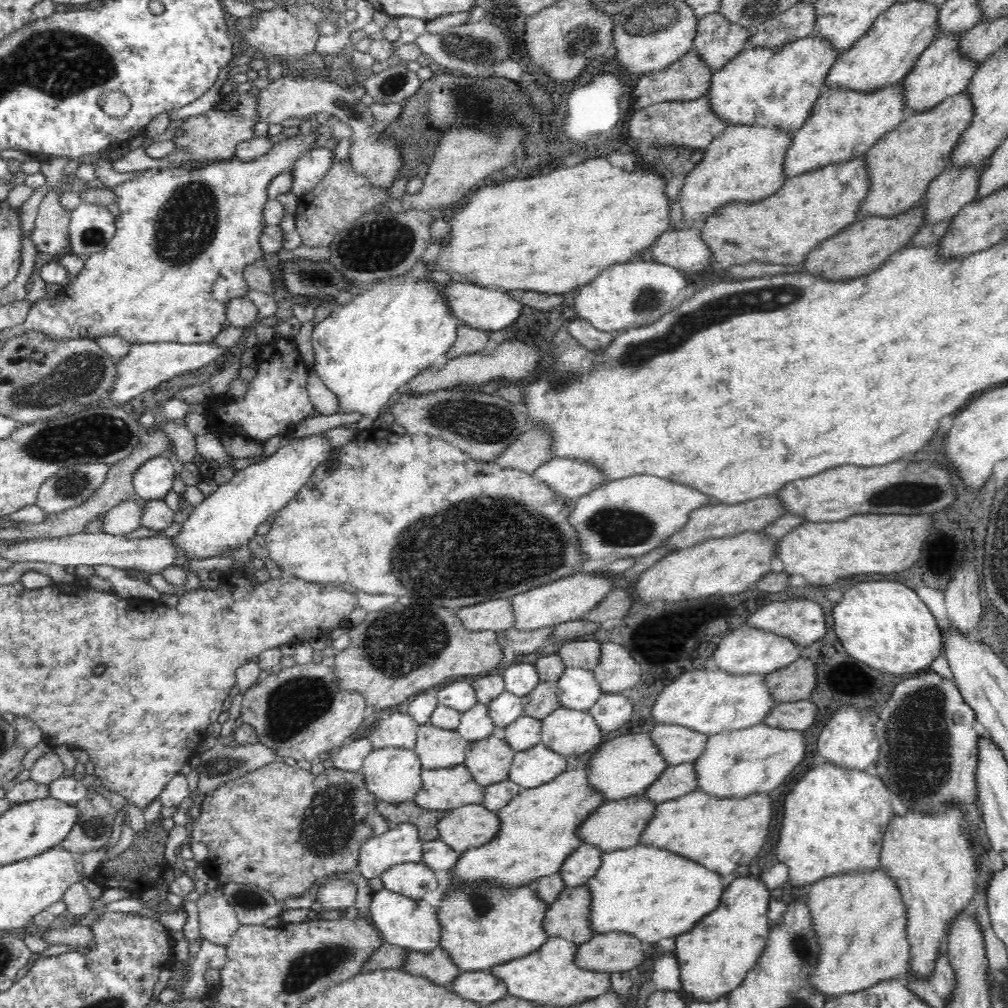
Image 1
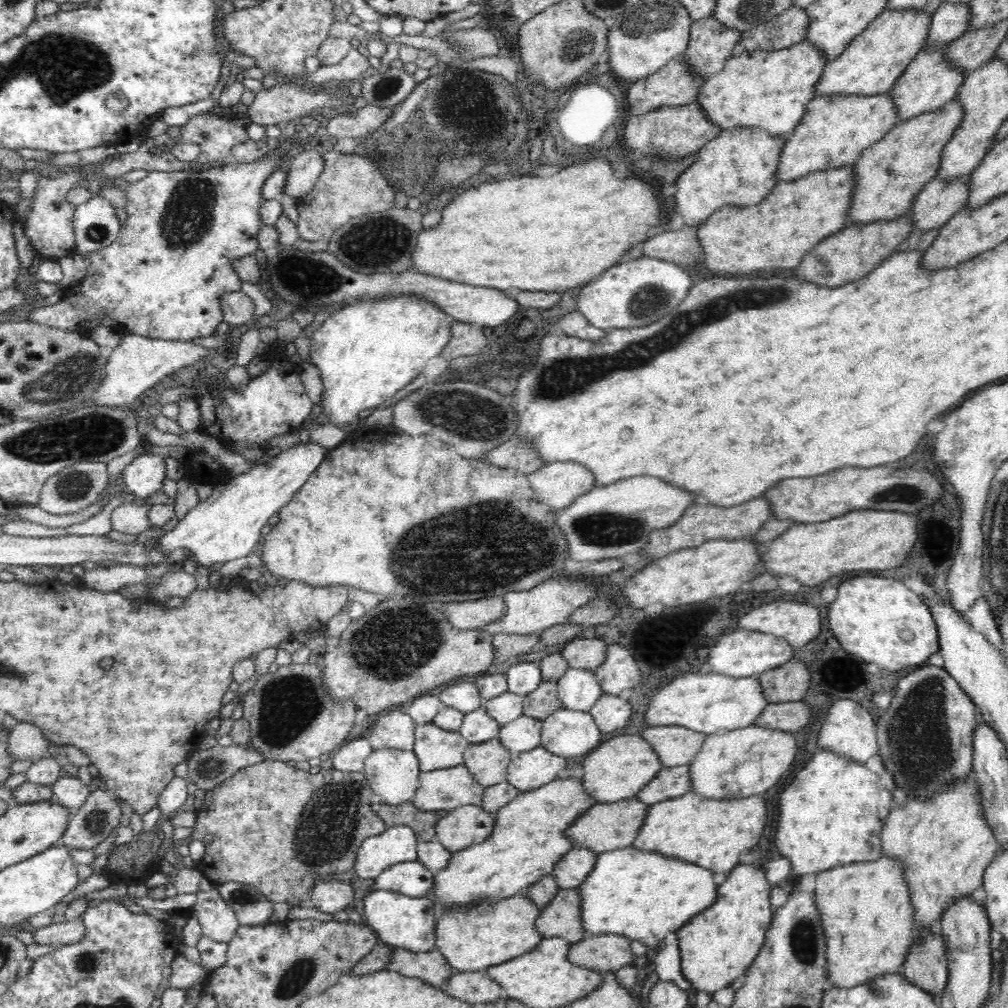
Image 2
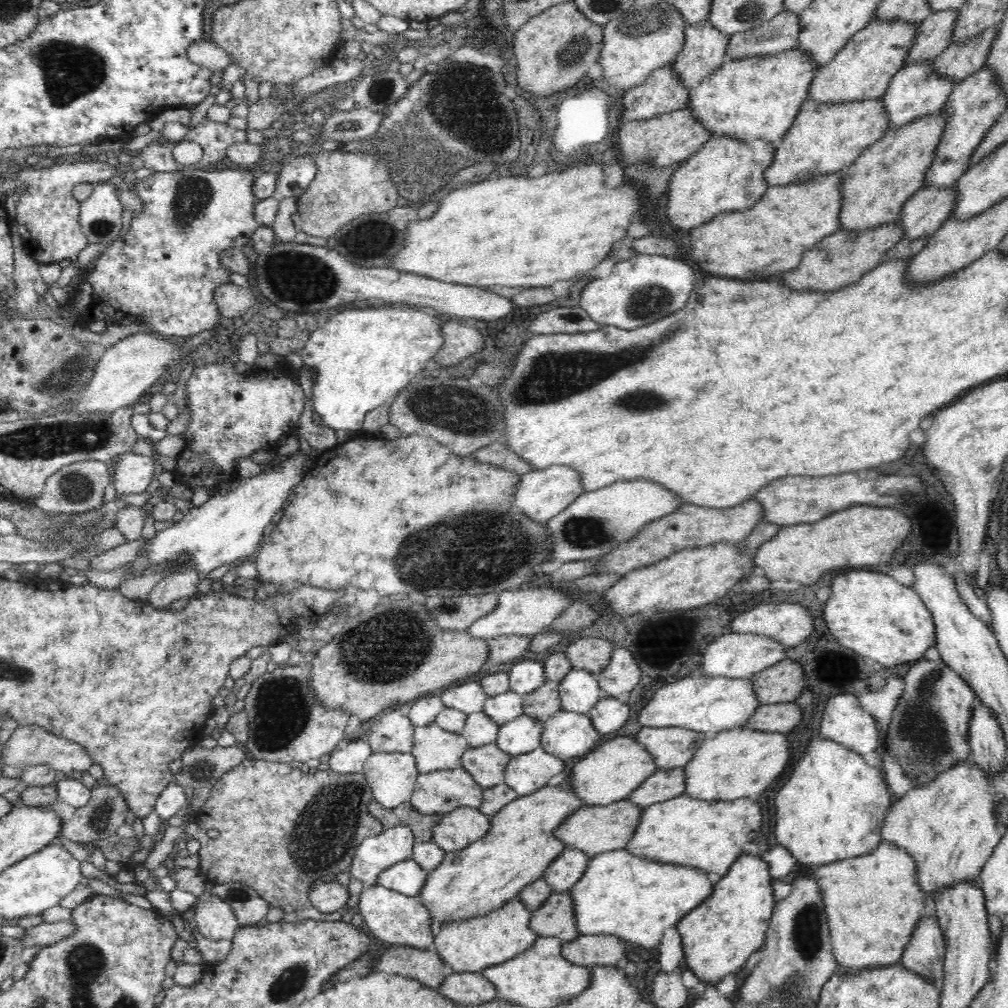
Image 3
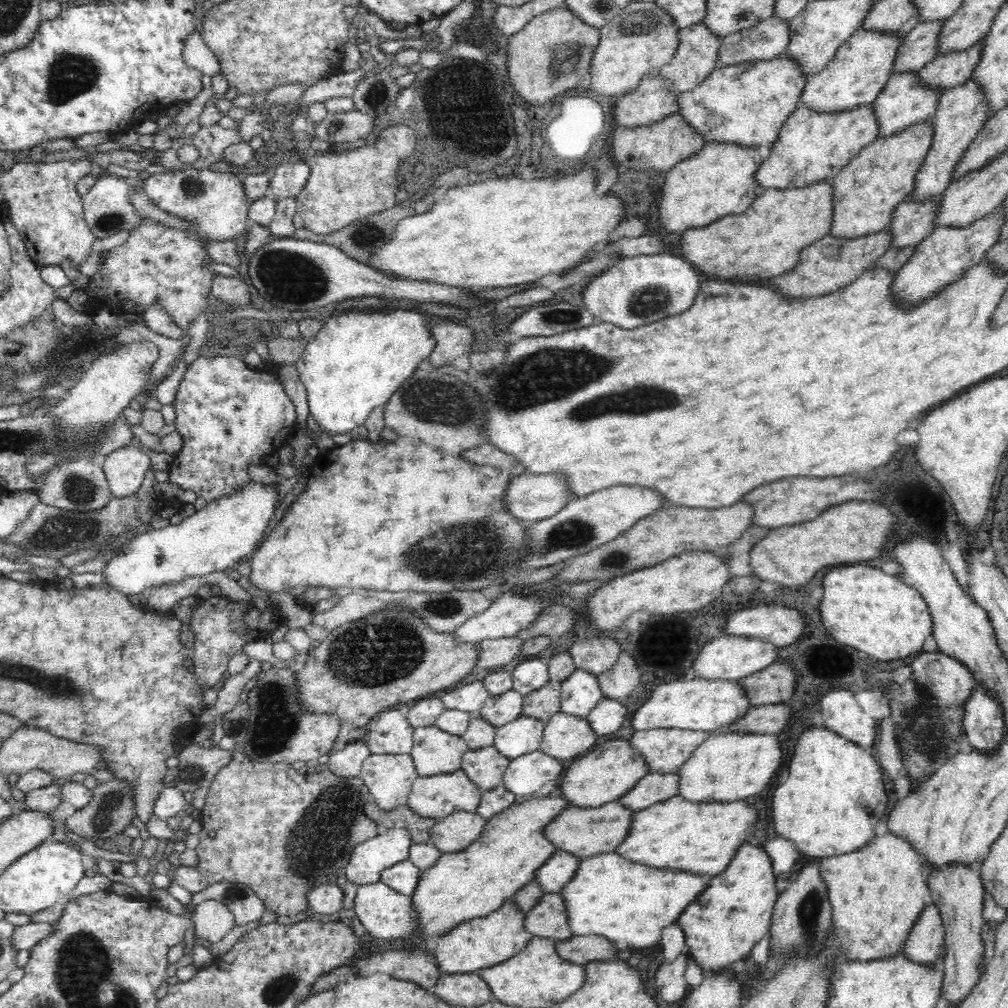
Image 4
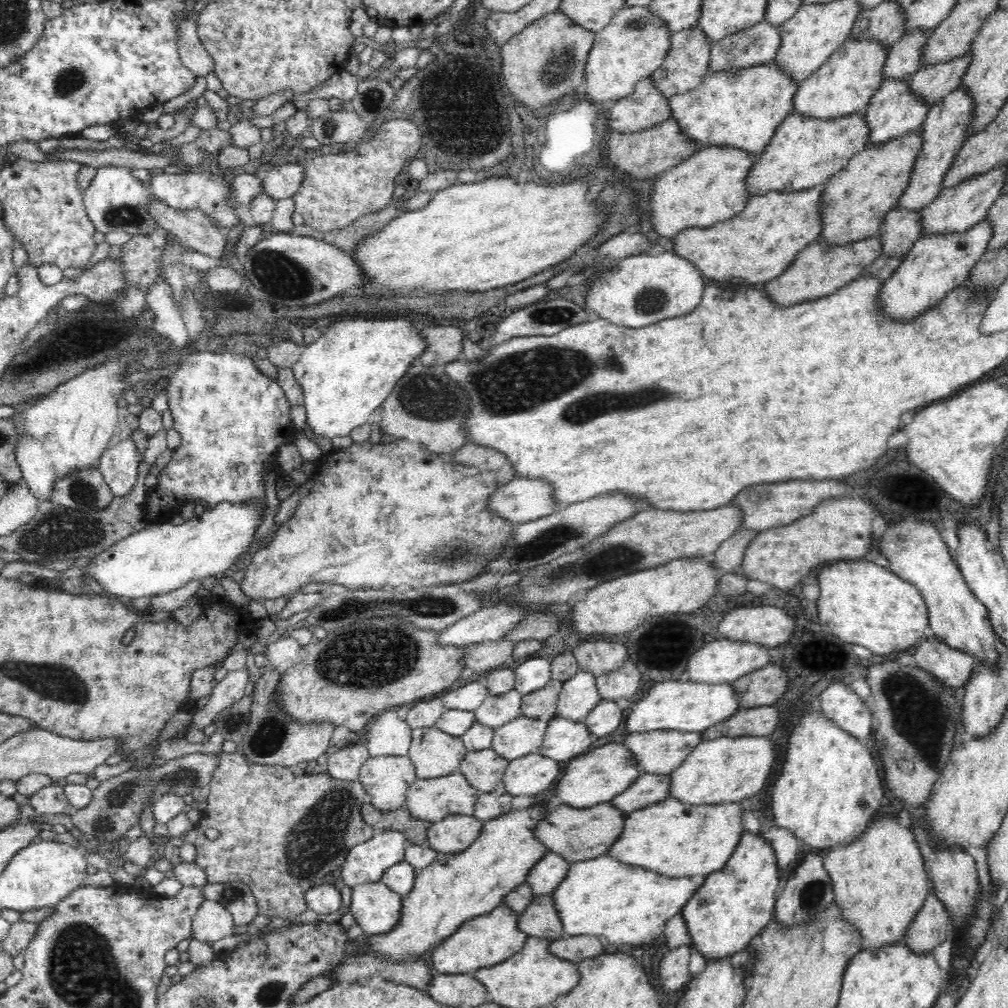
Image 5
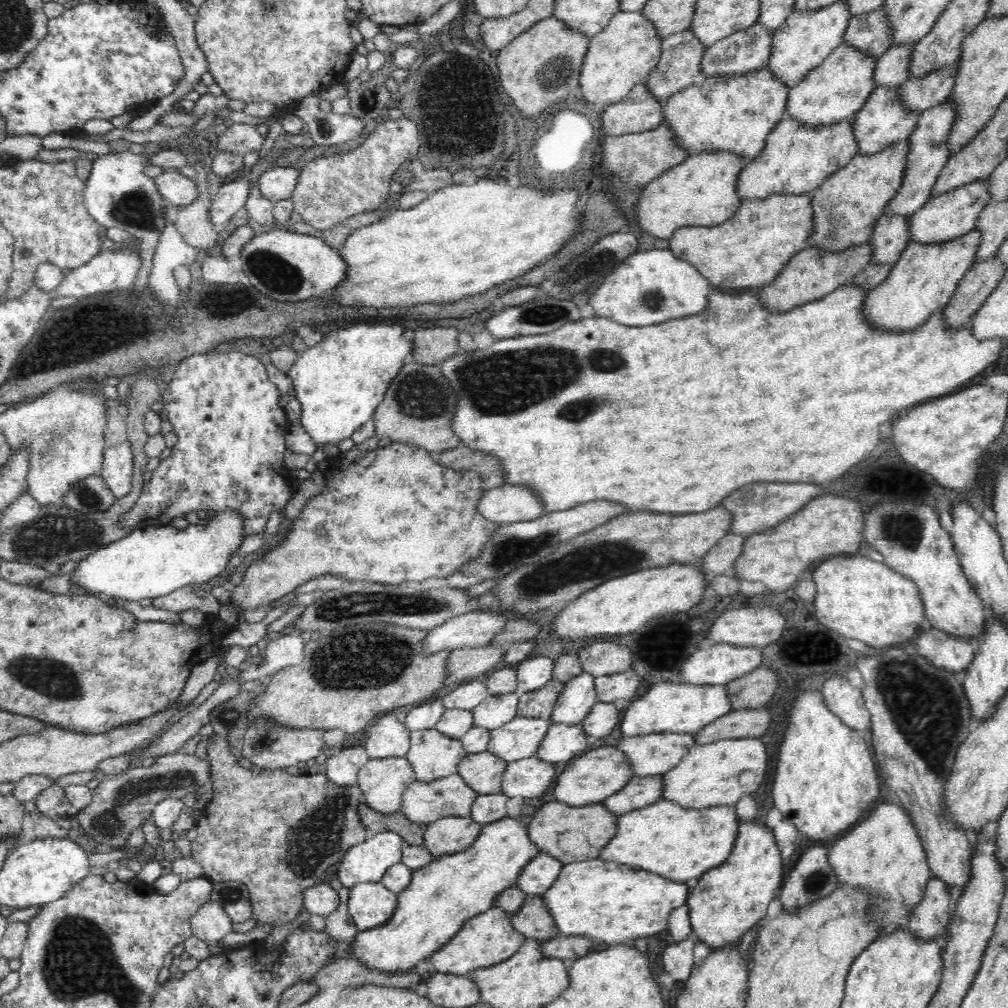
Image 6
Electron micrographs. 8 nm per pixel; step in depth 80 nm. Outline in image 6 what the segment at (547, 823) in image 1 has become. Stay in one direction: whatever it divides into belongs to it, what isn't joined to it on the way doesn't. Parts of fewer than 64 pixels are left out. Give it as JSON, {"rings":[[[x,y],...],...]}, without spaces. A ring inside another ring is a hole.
{"rings":[[[520,815],[516,819],[507,817],[483,825],[478,838],[466,850],[439,856],[427,866],[414,869],[411,881],[398,893],[397,908],[394,909],[393,916],[378,928],[359,930],[350,942],[349,956],[359,960],[364,966],[380,972],[409,972],[418,962],[431,957],[454,938],[466,921],[490,910],[497,896],[514,886],[522,870],[529,866],[530,860],[540,854],[538,847],[529,840],[530,818],[531,816]]]}

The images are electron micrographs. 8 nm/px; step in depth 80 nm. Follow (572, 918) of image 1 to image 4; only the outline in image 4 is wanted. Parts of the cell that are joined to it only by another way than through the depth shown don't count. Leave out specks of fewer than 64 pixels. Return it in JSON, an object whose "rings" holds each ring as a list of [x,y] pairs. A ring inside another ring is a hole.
{"rings":[[[545,893],[526,914],[523,926],[533,936],[555,939],[556,941],[565,941],[567,938],[574,936],[570,932],[569,917],[565,907],[564,898],[560,893]]]}

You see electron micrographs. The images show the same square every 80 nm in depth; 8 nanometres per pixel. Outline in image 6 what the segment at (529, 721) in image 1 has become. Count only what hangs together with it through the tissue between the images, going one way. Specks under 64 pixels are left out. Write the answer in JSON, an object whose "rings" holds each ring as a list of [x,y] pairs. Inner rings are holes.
{"rings":[[[518,715],[506,725],[490,730],[487,751],[508,763],[530,758],[535,756],[550,726],[549,720]]]}

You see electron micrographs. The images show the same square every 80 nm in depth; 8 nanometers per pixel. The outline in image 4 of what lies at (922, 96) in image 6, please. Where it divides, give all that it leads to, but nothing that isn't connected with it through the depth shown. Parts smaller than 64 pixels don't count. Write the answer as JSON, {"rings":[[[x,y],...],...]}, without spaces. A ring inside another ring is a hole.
{"rings":[[[983,38],[960,52],[936,56],[932,62],[917,71],[917,79],[926,86],[947,91],[971,80],[980,60]]]}

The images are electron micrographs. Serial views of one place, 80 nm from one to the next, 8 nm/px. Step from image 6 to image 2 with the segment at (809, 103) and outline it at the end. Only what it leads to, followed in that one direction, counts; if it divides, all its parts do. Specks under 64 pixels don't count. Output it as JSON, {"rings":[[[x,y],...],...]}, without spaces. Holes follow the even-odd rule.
{"rings":[[[884,10],[834,60],[818,79],[817,96],[878,95],[890,92],[898,77],[921,52],[932,14],[917,10]]]}

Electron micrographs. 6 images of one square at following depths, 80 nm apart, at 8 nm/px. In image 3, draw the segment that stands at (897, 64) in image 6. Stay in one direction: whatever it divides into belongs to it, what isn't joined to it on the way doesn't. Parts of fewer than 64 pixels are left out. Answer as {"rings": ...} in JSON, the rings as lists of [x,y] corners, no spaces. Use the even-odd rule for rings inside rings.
{"rings":[[[940,10],[927,16],[917,28],[914,44],[904,59],[904,65],[924,59],[935,59],[951,44],[957,10]]]}

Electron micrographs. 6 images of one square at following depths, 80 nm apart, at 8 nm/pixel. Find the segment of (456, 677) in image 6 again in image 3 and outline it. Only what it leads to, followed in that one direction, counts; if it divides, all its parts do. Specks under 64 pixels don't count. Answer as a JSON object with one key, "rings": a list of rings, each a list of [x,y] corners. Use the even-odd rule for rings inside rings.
{"rings":[[[502,635],[496,638],[487,639],[490,648],[489,660],[478,671],[478,676],[474,673],[474,676],[470,675],[470,680],[481,680],[485,677],[486,670],[494,670],[496,665],[508,663],[513,659],[519,659],[524,655],[524,652],[528,652],[530,646],[533,644],[533,636],[522,635]]]}

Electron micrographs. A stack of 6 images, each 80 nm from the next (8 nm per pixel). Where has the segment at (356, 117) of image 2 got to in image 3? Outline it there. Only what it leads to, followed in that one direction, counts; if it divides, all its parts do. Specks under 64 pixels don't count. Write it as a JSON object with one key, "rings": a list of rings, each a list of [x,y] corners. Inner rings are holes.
{"rings":[[[356,107],[348,112],[335,111],[325,119],[321,132],[328,140],[340,144],[369,139],[379,130],[384,117],[385,114],[364,107]]]}

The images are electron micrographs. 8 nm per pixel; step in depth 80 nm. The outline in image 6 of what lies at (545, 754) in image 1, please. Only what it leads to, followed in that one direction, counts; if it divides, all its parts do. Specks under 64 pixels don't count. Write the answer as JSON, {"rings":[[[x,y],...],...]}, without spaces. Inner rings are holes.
{"rings":[[[530,756],[507,764],[500,792],[508,797],[534,798],[552,784],[554,776],[554,763]]]}

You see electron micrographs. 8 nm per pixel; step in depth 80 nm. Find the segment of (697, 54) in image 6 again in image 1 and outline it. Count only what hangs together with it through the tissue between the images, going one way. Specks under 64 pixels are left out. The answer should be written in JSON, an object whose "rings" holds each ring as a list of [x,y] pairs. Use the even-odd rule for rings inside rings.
{"rings":[[[716,11],[698,19],[693,50],[700,53],[706,65],[715,73],[744,50],[750,36],[752,29],[732,23],[720,11]]]}

